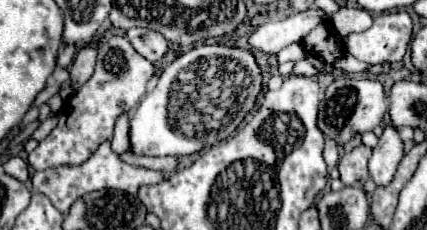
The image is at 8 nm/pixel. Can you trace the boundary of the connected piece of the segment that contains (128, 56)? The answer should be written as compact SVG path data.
M112 36L112 38L104 40L104 44L98 46L98 60L96 60L92 78L64 102L64 108L58 112L60 120L58 120L56 128L28 154L28 164L34 170L46 170L46 168L58 168L58 166L76 166L76 164L82 164L84 160L88 160L88 156L92 156L92 152L104 140L112 138L116 118L138 106L138 102L146 94L146 86L148 86L148 80L152 78L152 74L154 74L154 66L148 60L144 60L144 56L140 56L124 36Z

